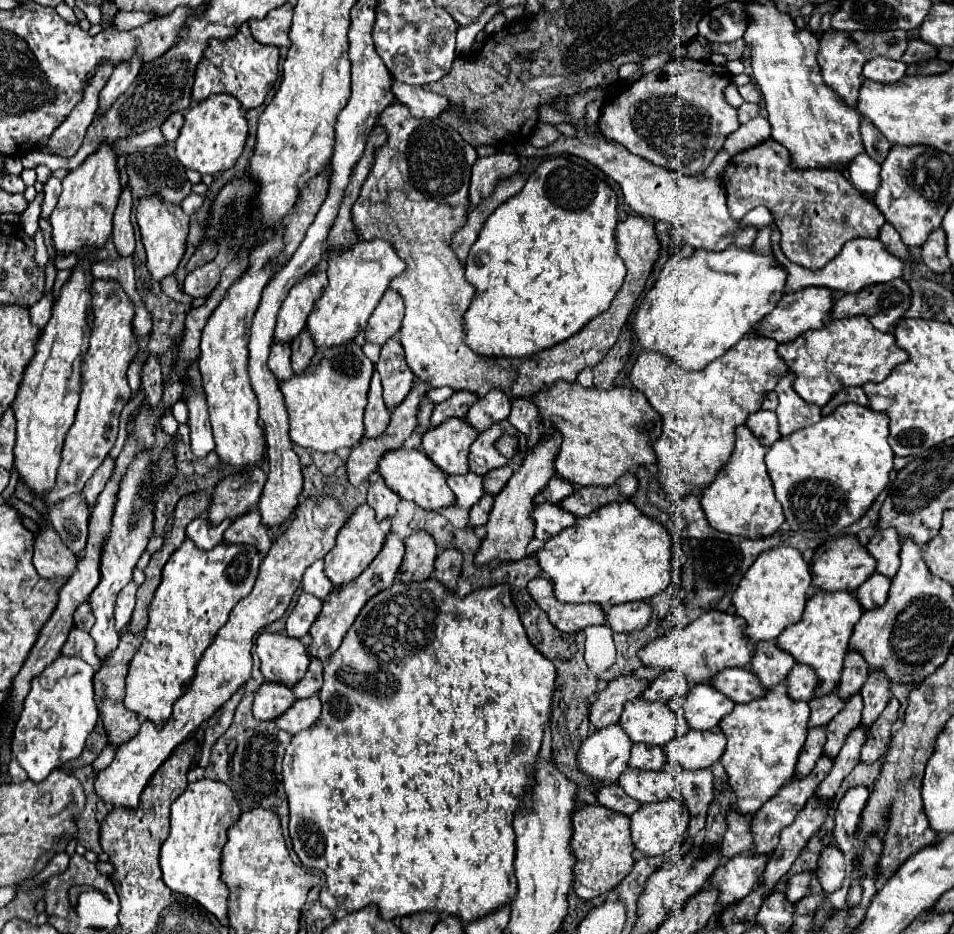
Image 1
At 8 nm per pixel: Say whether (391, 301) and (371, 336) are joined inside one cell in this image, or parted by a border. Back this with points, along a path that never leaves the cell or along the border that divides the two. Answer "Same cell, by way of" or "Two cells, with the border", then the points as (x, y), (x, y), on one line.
Same cell, by way of (391, 312), (379, 322)

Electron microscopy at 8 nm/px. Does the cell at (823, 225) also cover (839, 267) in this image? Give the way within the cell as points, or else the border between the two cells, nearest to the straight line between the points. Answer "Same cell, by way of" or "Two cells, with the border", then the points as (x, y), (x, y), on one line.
Two cells, with the border (782, 250), (790, 262), (795, 262), (805, 269), (816, 271), (821, 270), (830, 260), (833, 260), (842, 251), (846, 242), (861, 237), (878, 237)

